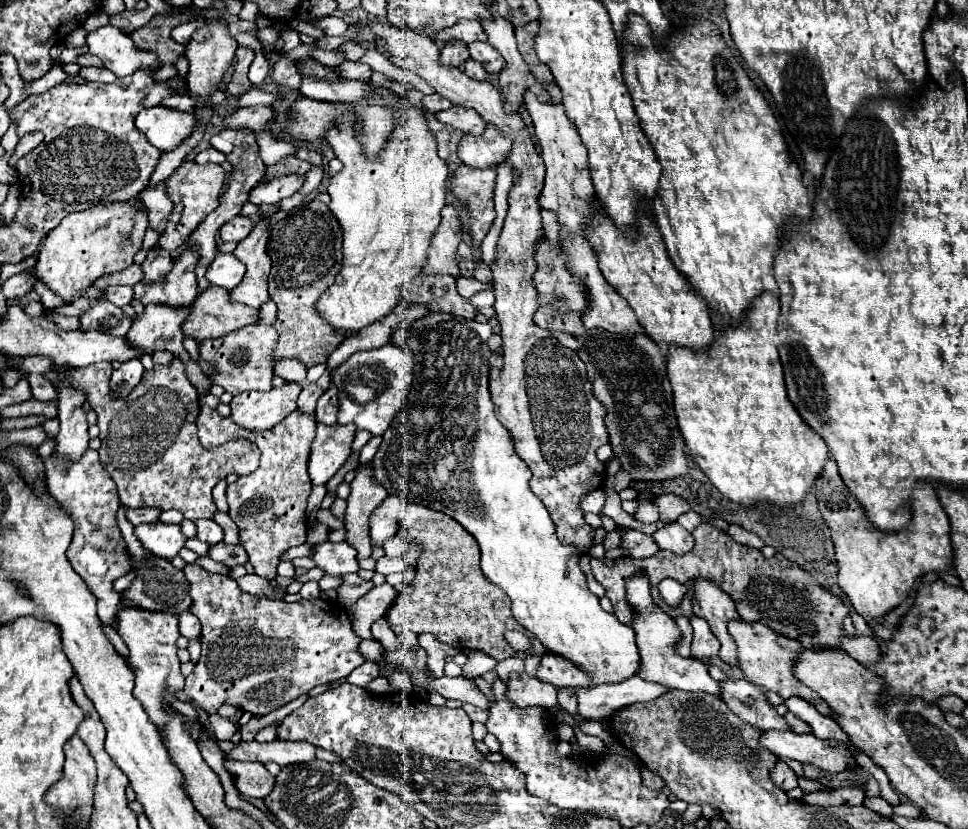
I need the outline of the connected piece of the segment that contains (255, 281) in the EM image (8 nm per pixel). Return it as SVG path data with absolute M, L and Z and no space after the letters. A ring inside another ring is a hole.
M258 222L254 230L248 234L248 238L244 238L232 252L246 266L244 280L230 292L232 302L242 302L250 308L260 310L262 304L270 300L268 274L272 262L266 254L268 236L270 236L268 230L260 230L260 222Z

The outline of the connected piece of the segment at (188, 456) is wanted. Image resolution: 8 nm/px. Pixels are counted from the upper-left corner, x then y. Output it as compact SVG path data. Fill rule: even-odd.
M172 358L170 364L156 364L152 370L146 370L138 388L126 400L112 400L110 396L109 379L113 372L109 362L98 362L86 368L72 368L64 376L58 374L56 368L44 374L46 380L58 384L60 380L86 394L86 402L98 414L98 428L100 428L100 462L108 470L110 478L118 486L120 504L126 508L160 508L160 510L180 510L184 518L198 520L198 518L214 518L216 504L212 500L212 488L224 480L228 474L250 474L258 468L260 450L249 440L232 440L218 446L216 450L204 450L198 444L196 436L196 412L200 410L200 400L196 388L186 378L186 364L180 358Z

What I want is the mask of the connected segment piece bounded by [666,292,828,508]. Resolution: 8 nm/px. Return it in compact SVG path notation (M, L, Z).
M764 292L748 310L746 322L728 326L704 352L668 348L674 410L688 454L722 496L744 508L760 502L780 508L800 504L814 490L828 458L822 438L806 426L786 396L776 350L778 316L778 296Z

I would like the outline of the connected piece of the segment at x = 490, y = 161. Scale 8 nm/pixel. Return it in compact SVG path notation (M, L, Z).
M488 124L484 134L472 136L466 134L460 140L458 156L464 164L474 168L490 168L496 164L502 164L510 156L512 142L498 126Z

